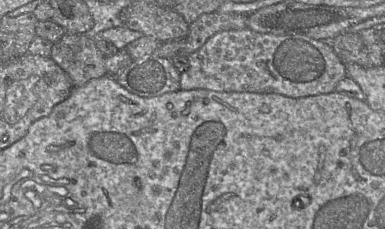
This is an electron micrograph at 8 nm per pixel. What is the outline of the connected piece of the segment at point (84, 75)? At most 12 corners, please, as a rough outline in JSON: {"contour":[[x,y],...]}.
{"contour":[[66,32],[50,57],[74,87],[107,74],[91,36]]}

